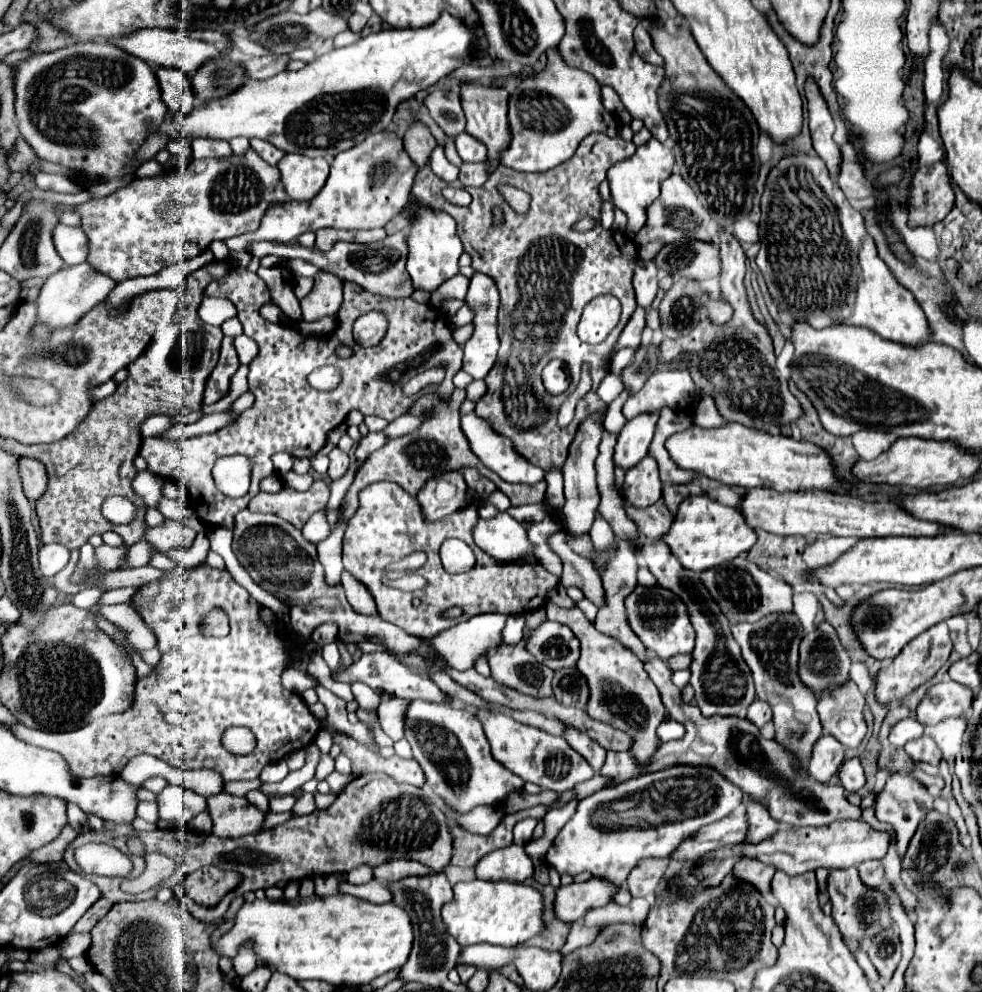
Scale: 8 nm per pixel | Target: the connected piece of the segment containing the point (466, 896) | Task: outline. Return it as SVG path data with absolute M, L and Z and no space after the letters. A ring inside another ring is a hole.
M474 879L454 885L454 899L452 903L444 905L442 919L448 925L450 935L454 935L462 947L476 943L516 947L526 943L544 929L542 911L544 897L538 889L530 885L514 881Z

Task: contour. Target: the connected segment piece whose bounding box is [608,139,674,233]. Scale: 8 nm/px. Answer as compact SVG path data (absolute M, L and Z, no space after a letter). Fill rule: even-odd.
M650 139L648 143L640 145L630 159L620 161L608 169L612 203L614 207L626 213L630 231L638 233L646 223L646 207L660 195L660 183L672 175L672 167L674 167L672 151L666 149L658 139Z

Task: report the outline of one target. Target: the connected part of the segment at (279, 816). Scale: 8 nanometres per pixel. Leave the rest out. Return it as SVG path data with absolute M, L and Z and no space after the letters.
M291 811L284 812L284 813L268 813L266 815L266 823L262 825L262 829L272 829L272 827L276 827L276 825L280 825L280 823L284 823L286 819L291 819L293 817L293 813Z

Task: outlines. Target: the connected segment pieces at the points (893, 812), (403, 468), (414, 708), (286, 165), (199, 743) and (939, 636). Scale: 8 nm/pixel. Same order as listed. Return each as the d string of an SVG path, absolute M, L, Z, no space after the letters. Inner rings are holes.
M894 773L888 777L888 781L884 783L882 791L876 793L876 805L874 805L874 811L876 811L876 819L878 821L886 821L894 827L896 831L896 845L898 845L898 853L900 853L900 859L904 857L906 849L908 849L908 843L912 839L912 835L916 833L916 827L918 823L924 819L924 815L928 811L934 809L934 799L932 795L926 791L926 787L914 779L912 775L906 775L906 773Z
M454 389L452 393L452 403L448 403L448 407L444 407L444 401L440 403L432 403L432 399L428 395L420 397L414 405L412 405L412 415L422 415L428 413L426 421L412 431L410 435L404 437L396 437L396 439L388 439L388 443L374 451L358 469L354 483L350 485L348 493L346 493L346 511L344 517L352 517L358 509L358 493L368 487L370 483L376 481L392 481L398 483L400 487L404 487L404 491L408 491L410 495L416 495L424 483L434 477L440 475L444 471L454 471L454 469L462 469L462 467L476 467L484 477L492 479L496 489L500 489L502 493L508 495L508 499L512 501L514 507L526 505L526 503L542 503L544 501L544 493L546 493L546 481L540 481L538 485L516 485L516 483L506 483L502 481L496 473L492 473L490 469L486 469L476 455L472 455L470 447L468 447L468 439L464 439L464 433L460 431L460 405L466 399L466 391L464 389Z
M412 701L406 719L406 739L424 771L426 785L456 813L468 813L478 805L502 805L512 791L522 791L524 787L520 777L496 763L482 723L466 707Z
M286 153L280 163L280 181L290 199L308 201L312 199L328 179L328 163L320 159L310 159L296 153Z
M178 565L176 569L172 569L172 571L170 571L166 577L162 577L160 581L155 581L140 587L132 597L130 605L132 605L132 607L136 609L136 613L144 619L146 625L154 631L154 635L156 635L157 638L156 650L154 652L145 652L145 655L129 653L135 669L136 661L144 661L146 665L153 667L152 673L150 673L148 677L137 680L136 695L134 695L132 707L130 707L128 711L124 709L124 705L122 705L122 693L104 693L100 701L96 703L90 710L90 713L88 713L88 723L83 725L82 729L68 731L68 733L48 733L48 731L34 731L34 729L28 729L28 727L24 727L24 725L18 723L18 725L12 727L12 731L16 731L16 737L20 737L20 739L24 739L26 743L32 743L32 745L36 745L36 747L44 747L44 749L52 749L52 751L60 753L60 755L70 763L72 773L76 773L78 777L116 775L116 773L120 773L120 771L124 769L124 765L126 765L132 757L146 753L146 755L154 755L154 757L158 757L158 759L162 759L162 761L166 761L166 763L170 763L172 767L178 767L178 769L212 767L212 769L216 769L216 771L222 773L224 781L258 779L260 771L262 771L268 763L280 761L280 759L286 757L290 751L296 751L296 749L300 749L300 747L306 747L306 745L310 745L310 743L316 739L318 731L322 729L322 723L312 715L312 711L308 709L308 705L304 703L304 699L302 699L298 693L290 693L290 691L286 691L286 689L280 685L280 673L292 665L292 659L294 659L294 653L298 651L298 647L292 645L290 641L284 641L284 639L278 637L278 635L280 635L280 629L282 629L282 627L280 627L280 621L278 621L278 619L276 619L276 621L264 621L264 619L260 617L262 605L260 605L258 601L254 601L252 595L250 595L244 587L240 587L240 585L230 577L230 573L228 573L226 569L212 569L212 567L208 567L208 565L198 565L198 567ZM212 603L214 603L216 607L222 607L222 609L226 611L228 619L230 619L230 633L228 633L224 639L218 639L218 637L214 639L214 637L204 637L204 635L202 635L202 621L204 621L204 617L206 617L206 605L212 605ZM228 727L246 727L246 729L250 729L250 731L254 733L254 737L256 737L256 747L254 747L254 751L250 751L248 755L228 753L228 751L224 749L224 745L222 745L222 733L224 733Z
M938 623L936 627L932 627L932 631L924 631L924 635L908 643L908 647L904 647L904 651L900 651L900 655L892 659L892 663L888 663L888 667L882 667L878 671L876 689L874 689L876 701L878 703L902 701L906 695L916 691L920 685L928 683L938 673L938 669L948 661L950 653L952 653L952 641L950 641L946 623Z

